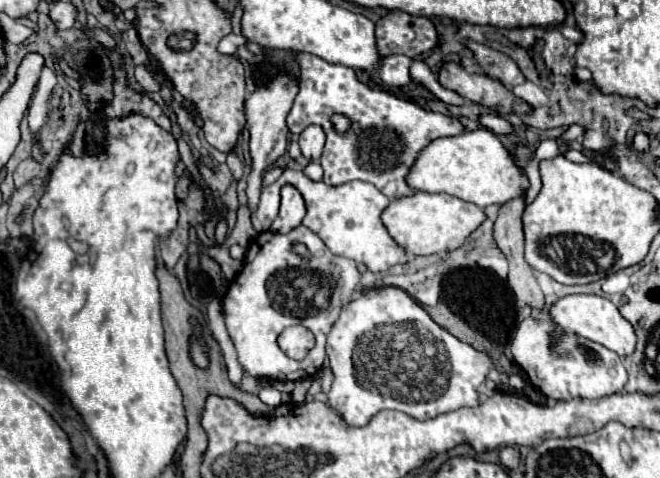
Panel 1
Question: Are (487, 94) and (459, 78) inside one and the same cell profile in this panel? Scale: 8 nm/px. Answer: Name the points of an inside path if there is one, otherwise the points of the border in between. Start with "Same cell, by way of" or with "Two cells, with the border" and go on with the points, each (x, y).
Same cell, by way of (485, 84), (477, 89)

